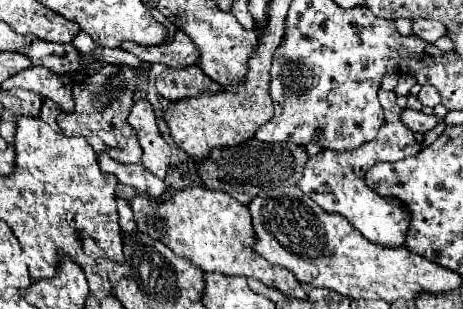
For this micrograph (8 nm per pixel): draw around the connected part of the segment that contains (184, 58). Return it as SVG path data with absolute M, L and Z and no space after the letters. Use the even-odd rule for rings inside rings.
M178 31L172 37L172 41L166 41L164 45L156 45L156 47L124 45L124 51L134 53L136 57L140 57L140 61L146 61L146 63L162 63L162 65L168 65L168 67L174 67L174 69L190 67L200 57L196 45L182 31Z

